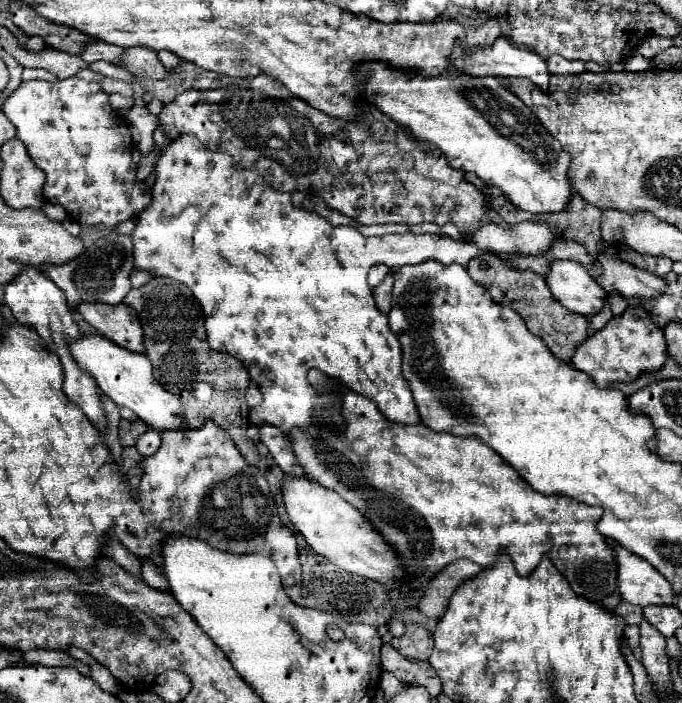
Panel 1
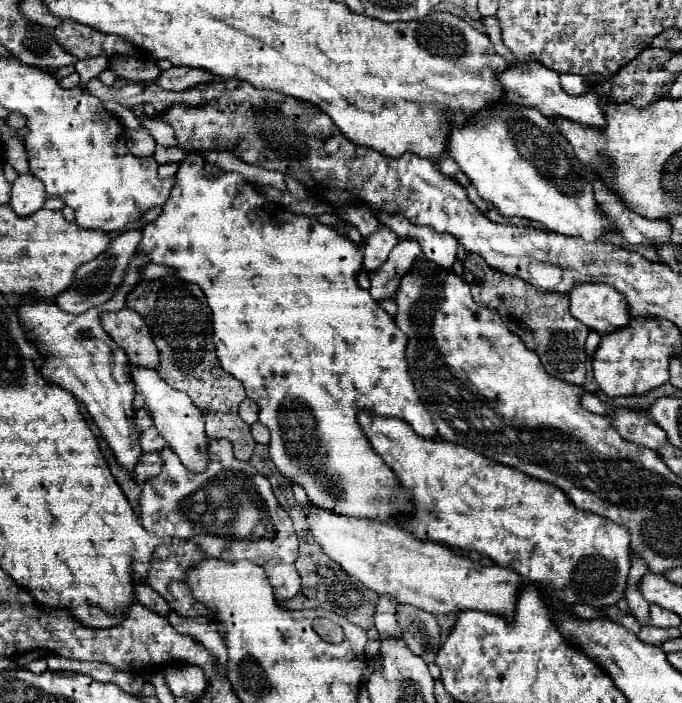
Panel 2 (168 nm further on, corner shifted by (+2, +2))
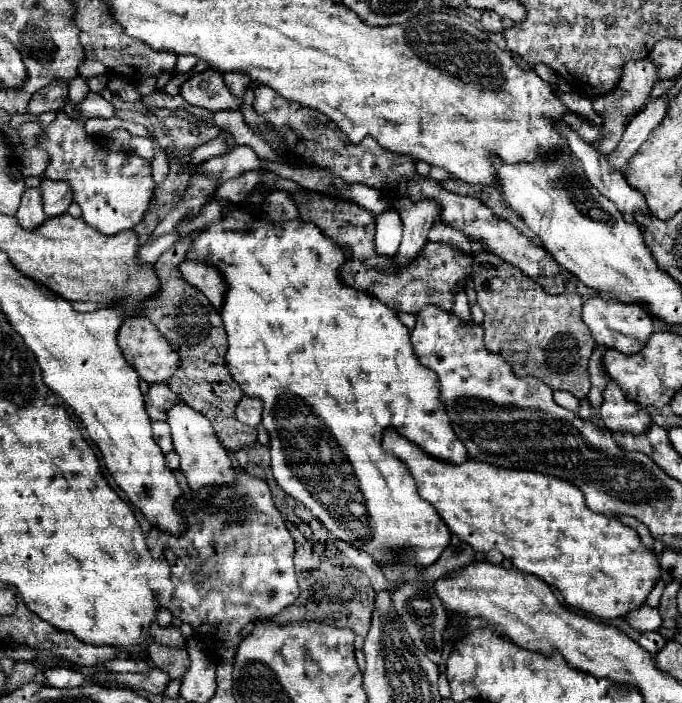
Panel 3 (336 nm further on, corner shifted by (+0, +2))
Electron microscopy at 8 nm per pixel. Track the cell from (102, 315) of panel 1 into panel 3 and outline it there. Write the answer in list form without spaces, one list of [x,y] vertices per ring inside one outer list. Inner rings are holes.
[[[134,316],[134,318],[124,320],[124,324],[118,330],[118,346],[122,348],[126,362],[136,370],[140,380],[144,380],[148,384],[168,382],[170,376],[180,366],[178,352],[168,344],[166,338],[160,336],[158,328],[154,328],[154,324],[150,324],[150,320],[144,316]]]

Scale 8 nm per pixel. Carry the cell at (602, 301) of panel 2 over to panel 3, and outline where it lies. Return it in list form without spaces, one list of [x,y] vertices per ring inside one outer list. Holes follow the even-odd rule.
[[[592,296],[584,302],[584,324],[590,328],[594,340],[602,348],[616,348],[622,354],[640,352],[648,338],[654,334],[654,320],[640,306],[628,306],[620,302],[604,302],[600,296]]]

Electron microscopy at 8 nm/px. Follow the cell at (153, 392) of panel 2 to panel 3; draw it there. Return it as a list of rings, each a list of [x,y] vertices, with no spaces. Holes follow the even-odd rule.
[[[178,404],[168,412],[168,424],[172,428],[172,440],[174,440],[174,450],[180,456],[180,472],[186,476],[186,482],[192,490],[200,490],[204,486],[230,486],[236,484],[236,470],[232,466],[232,458],[216,438],[216,432],[194,408],[188,404]]]

